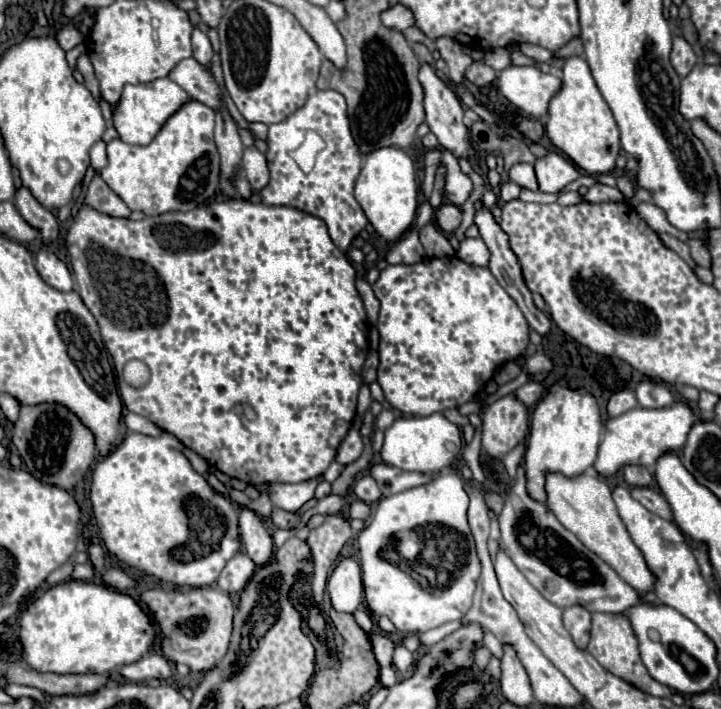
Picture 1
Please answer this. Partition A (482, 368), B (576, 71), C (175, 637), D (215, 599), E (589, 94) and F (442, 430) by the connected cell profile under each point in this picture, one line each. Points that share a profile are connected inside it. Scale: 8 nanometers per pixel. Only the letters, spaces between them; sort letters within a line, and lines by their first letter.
A
B E
C D
F

